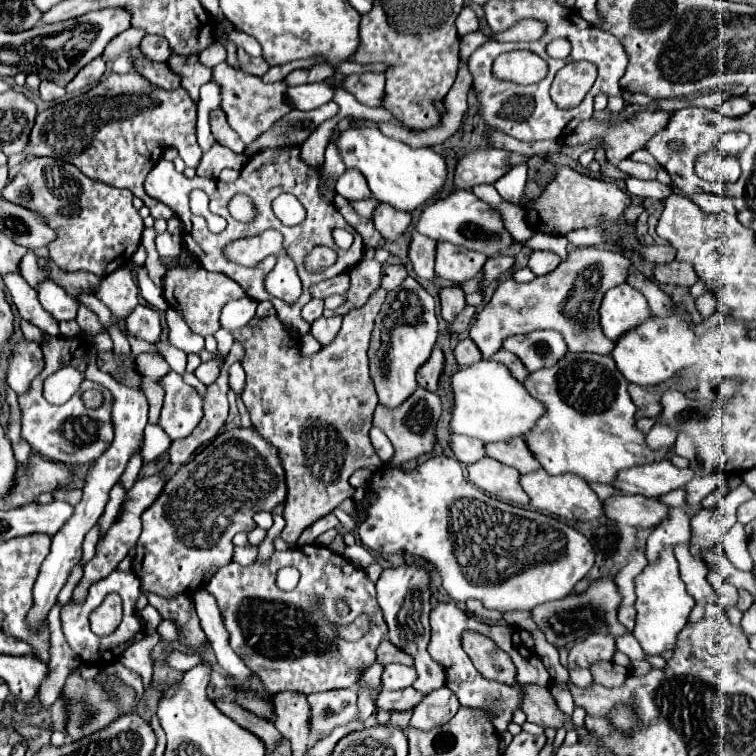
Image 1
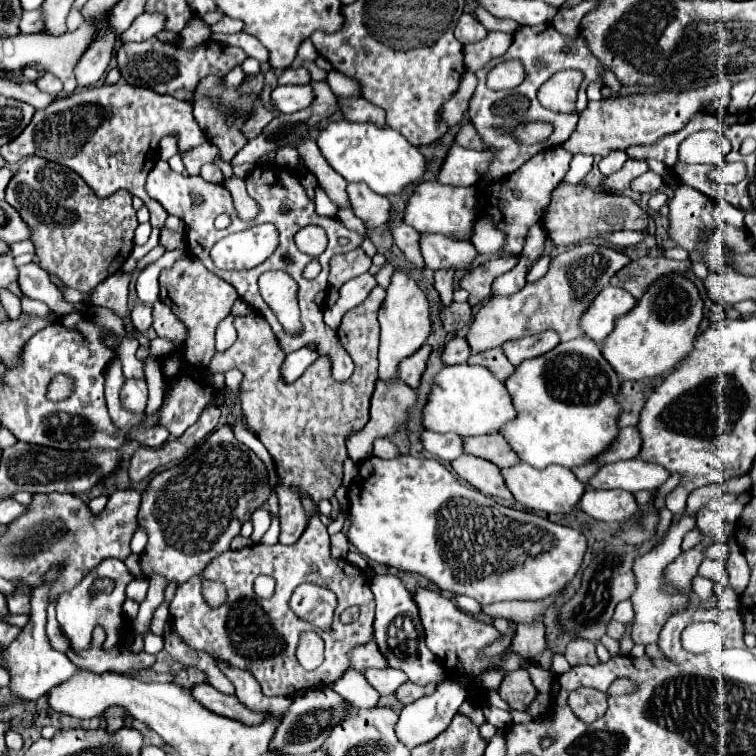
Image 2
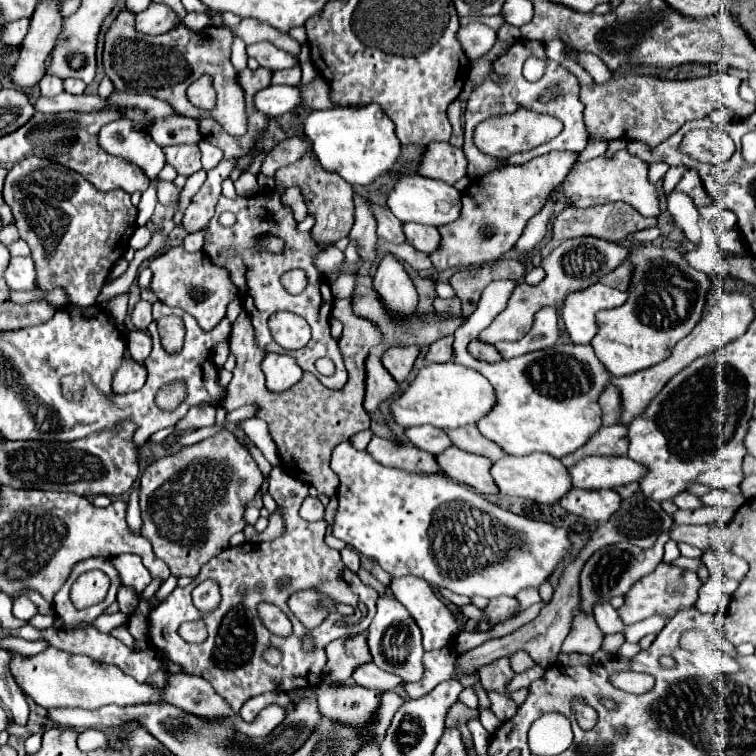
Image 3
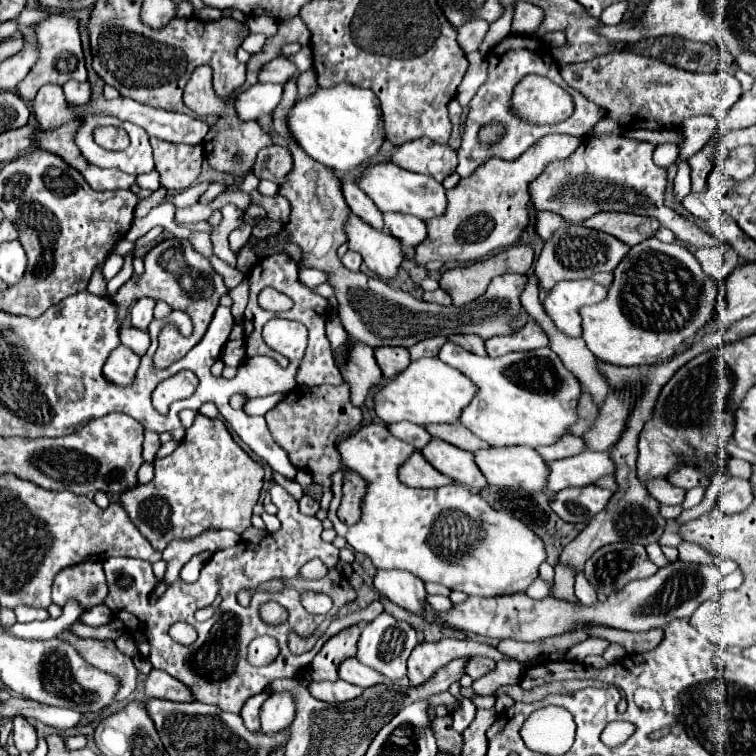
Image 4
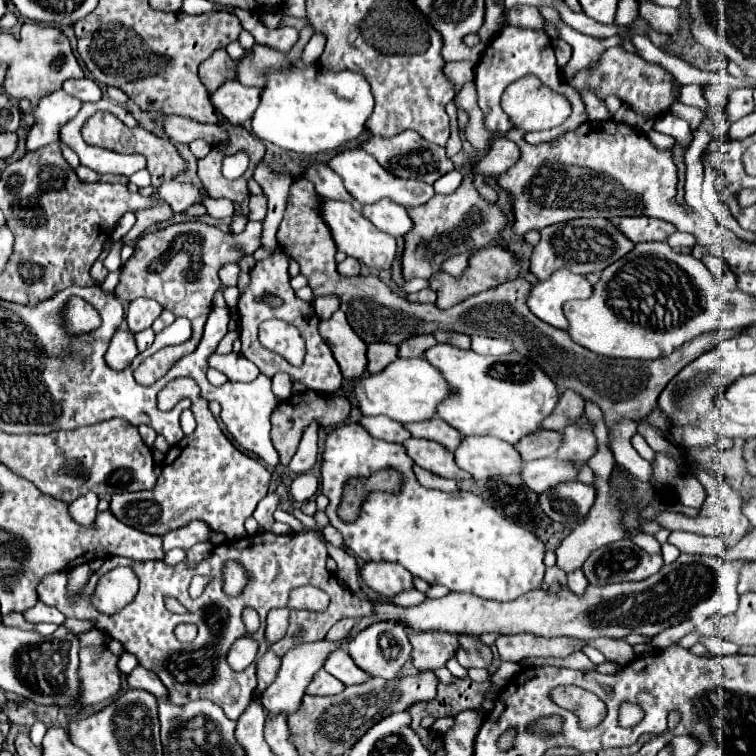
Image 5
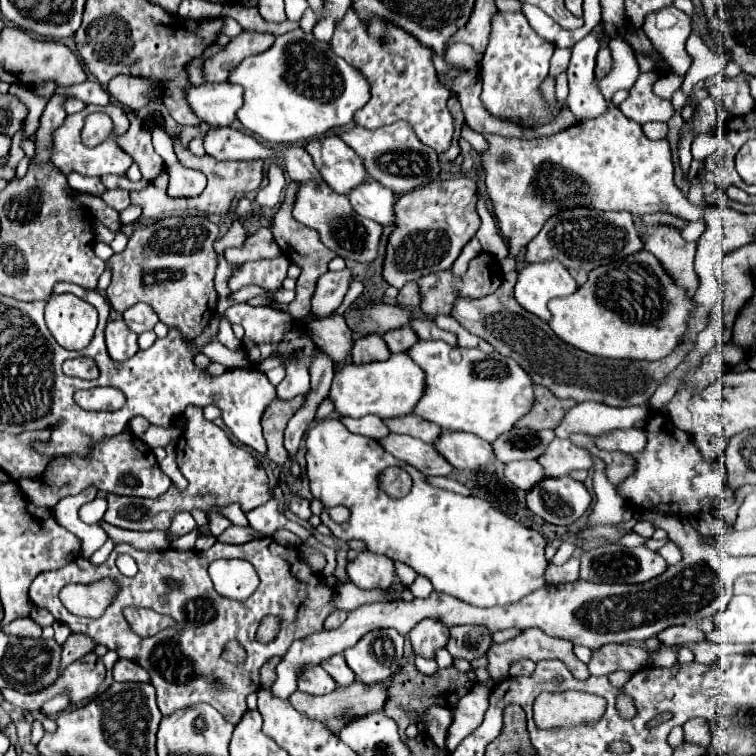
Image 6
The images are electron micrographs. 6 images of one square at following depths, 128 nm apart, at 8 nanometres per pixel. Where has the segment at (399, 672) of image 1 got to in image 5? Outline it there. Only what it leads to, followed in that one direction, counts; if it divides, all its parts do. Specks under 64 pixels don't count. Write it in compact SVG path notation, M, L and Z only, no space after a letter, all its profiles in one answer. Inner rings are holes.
M344 648L336 650L334 654L330 654L328 660L326 660L326 664L324 664L324 668L332 676L336 676L338 680L342 680L346 686L350 686L350 684L362 684L362 682L368 680L368 674L354 664L354 660L350 658L350 654Z

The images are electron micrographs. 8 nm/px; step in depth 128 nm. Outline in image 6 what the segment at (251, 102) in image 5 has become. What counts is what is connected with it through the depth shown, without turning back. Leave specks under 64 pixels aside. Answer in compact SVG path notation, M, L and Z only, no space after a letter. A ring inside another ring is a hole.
M228 82L200 84L186 88L184 98L202 122L210 128L220 128L230 126L236 118L236 110L242 106L242 88Z

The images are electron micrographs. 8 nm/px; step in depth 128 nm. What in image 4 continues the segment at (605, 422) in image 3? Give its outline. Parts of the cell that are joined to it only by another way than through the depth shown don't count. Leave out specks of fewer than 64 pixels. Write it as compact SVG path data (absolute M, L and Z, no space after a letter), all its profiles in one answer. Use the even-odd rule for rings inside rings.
M582 392L582 396L580 396L580 400L578 400L576 414L578 414L578 422L572 424L572 428L570 428L568 432L580 436L582 432L586 432L586 430L592 426L594 418L596 418L596 414L598 414L598 406L592 404L592 400L590 400L590 396L588 396L586 392Z

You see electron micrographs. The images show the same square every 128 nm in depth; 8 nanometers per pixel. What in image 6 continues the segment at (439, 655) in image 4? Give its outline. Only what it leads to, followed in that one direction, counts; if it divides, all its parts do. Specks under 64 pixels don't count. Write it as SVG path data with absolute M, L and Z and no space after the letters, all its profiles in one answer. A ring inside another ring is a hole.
M428 618L416 624L416 628L412 628L410 640L414 652L422 654L424 658L434 658L434 652L438 648L444 648L448 642L448 628L438 620Z

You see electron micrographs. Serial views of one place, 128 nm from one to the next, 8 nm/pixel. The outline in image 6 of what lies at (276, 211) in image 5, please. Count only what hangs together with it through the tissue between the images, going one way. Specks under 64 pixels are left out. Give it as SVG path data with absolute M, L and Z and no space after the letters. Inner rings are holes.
M260 228L256 234L248 236L240 248L226 248L224 258L228 264L240 264L244 260L258 260L258 258L274 258L280 256L278 244L272 240L270 228Z

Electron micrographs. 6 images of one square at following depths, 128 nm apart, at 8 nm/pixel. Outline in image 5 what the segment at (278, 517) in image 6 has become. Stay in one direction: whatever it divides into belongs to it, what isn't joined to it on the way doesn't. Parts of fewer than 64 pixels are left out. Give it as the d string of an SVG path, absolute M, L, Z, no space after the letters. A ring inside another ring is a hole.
M268 492L266 498L263 498L258 503L254 514L252 514L254 520L260 524L260 528L264 532L270 532L272 530L272 524L274 524L274 512L272 512L272 508L276 510L278 508L278 502L280 502L280 496L276 492ZM274 500L276 500L276 504L274 504Z

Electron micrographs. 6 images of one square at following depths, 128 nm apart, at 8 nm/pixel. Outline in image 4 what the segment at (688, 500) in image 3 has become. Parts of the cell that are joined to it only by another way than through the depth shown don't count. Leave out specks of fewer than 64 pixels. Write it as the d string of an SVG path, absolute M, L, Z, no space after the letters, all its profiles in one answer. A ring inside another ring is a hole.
M650 480L646 488L650 496L662 504L682 504L684 494L686 494L686 490L670 484L668 480Z

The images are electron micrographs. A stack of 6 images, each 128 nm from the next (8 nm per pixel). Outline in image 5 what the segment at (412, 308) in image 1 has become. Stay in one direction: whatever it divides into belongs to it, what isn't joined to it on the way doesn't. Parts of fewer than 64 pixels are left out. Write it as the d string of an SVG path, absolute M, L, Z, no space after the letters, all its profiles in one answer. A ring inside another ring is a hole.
M320 198L318 212L324 224L330 228L334 244L340 252L356 258L358 262L364 262L368 268L378 268L378 270L390 268L396 254L396 240L388 236L386 232L380 232L376 226L372 226L360 212L352 208L352 204L342 202L342 200L332 200L332 198Z

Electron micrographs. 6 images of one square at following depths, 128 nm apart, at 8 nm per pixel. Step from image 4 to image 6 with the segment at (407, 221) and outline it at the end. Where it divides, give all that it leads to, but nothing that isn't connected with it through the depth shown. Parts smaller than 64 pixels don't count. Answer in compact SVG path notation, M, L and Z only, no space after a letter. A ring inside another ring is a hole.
M364 180L360 188L352 188L352 192L348 192L348 200L356 214L378 224L394 224L392 206L396 196L376 180Z

